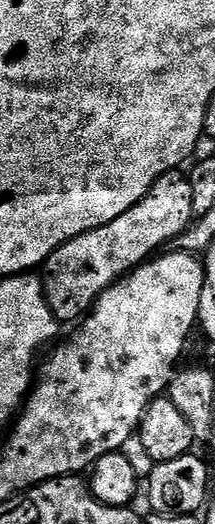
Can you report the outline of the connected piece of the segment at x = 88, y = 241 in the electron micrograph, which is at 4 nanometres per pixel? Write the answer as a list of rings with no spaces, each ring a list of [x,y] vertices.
[[[175,171],[173,173],[165,173],[150,188],[148,195],[144,195],[144,199],[140,199],[140,203],[128,207],[128,211],[124,211],[124,215],[118,216],[117,219],[112,219],[112,223],[96,227],[84,235],[76,235],[76,239],[71,241],[65,241],[46,260],[45,266],[40,273],[42,289],[46,293],[46,302],[50,310],[54,312],[54,318],[59,323],[74,320],[74,322],[77,322],[79,319],[85,318],[86,314],[93,309],[94,302],[97,301],[100,294],[109,285],[114,284],[115,281],[122,280],[131,269],[138,268],[142,262],[150,260],[159,250],[166,247],[161,247],[161,245],[166,245],[169,241],[170,244],[177,242],[180,234],[185,233],[194,220],[190,178],[185,172]]]

